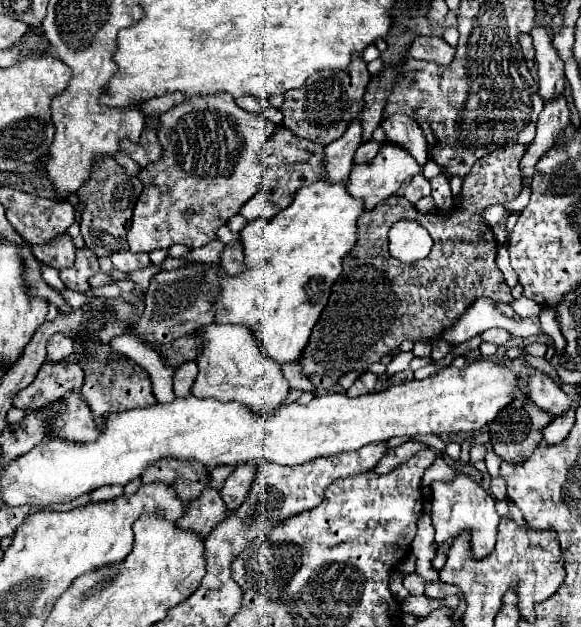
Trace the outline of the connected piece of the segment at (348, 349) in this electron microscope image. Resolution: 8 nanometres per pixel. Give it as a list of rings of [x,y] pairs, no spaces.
[[[508,146],[489,152],[487,156],[479,158],[473,170],[463,180],[461,196],[455,200],[455,206],[449,214],[419,214],[417,220],[429,230],[433,238],[431,254],[419,262],[407,264],[389,254],[389,228],[399,218],[397,216],[397,202],[393,208],[387,208],[381,216],[381,206],[377,204],[373,210],[363,212],[359,220],[359,232],[357,232],[357,246],[355,250],[345,256],[343,260],[343,274],[333,284],[333,292],[329,296],[329,302],[325,310],[321,312],[321,318],[317,320],[309,344],[305,346],[299,364],[303,374],[311,380],[311,384],[317,390],[327,390],[337,384],[337,380],[351,372],[351,370],[365,370],[369,364],[379,362],[385,354],[399,348],[403,340],[415,340],[415,342],[431,342],[437,336],[443,336],[445,330],[455,326],[463,312],[479,298],[489,296],[495,302],[513,304],[511,288],[505,284],[503,274],[499,272],[495,258],[497,258],[497,242],[491,232],[491,226],[483,218],[483,210],[487,206],[505,204],[509,200],[515,200],[521,192],[519,182],[519,162],[525,154],[525,146]]]

